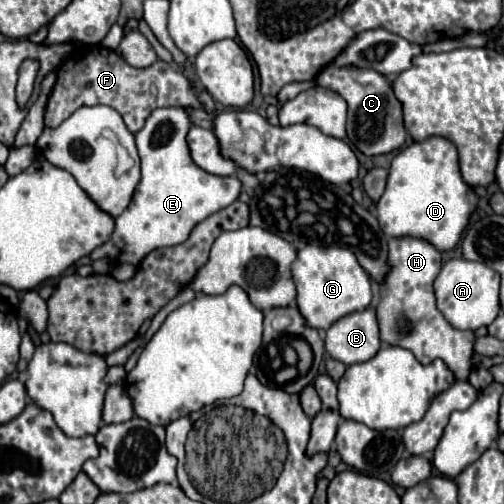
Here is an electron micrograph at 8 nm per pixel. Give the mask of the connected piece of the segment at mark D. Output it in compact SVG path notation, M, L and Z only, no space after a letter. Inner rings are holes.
M427 137L393 157L387 189L377 203L377 219L387 235L421 237L439 251L449 251L459 243L477 201L477 193L461 177L457 147L449 139Z

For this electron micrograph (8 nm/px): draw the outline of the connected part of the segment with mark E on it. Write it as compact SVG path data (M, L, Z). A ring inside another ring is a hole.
M159 107L147 117L147 123L135 135L141 157L141 181L129 207L115 219L113 237L91 253L93 261L107 257L117 263L139 265L153 249L183 243L197 223L229 207L239 197L241 181L237 177L211 175L193 163L187 145L189 129L191 119L185 107Z

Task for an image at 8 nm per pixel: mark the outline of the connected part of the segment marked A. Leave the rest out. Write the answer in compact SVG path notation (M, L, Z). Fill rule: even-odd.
M451 259L443 265L441 273L435 279L437 307L445 319L455 329L475 331L483 325L489 325L501 311L499 307L499 275L491 271L485 263L475 263L469 259Z

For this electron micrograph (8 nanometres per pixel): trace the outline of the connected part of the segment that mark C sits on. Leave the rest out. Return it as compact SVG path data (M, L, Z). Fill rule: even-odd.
M327 67L317 77L317 85L339 93L347 101L347 137L365 155L391 153L399 149L407 139L403 125L403 105L399 99L395 99L391 83L393 81L379 71L359 67Z

